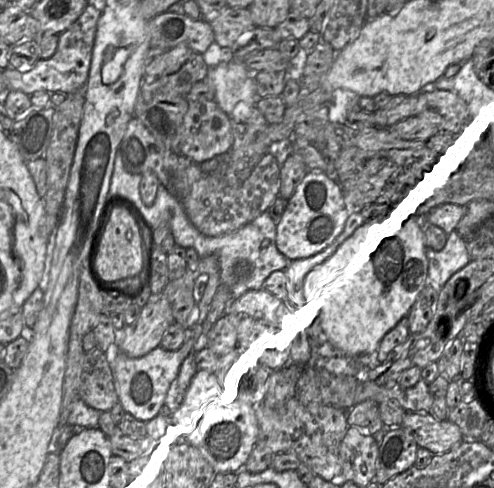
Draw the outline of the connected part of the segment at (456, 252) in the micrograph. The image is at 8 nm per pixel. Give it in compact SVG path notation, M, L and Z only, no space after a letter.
M456 230L447 232L446 244L439 250L425 246L428 281L442 288L449 278L470 262L466 239Z

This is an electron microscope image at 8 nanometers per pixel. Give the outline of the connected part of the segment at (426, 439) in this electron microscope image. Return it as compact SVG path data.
M406 412L401 427L408 431L419 447L426 448L434 455L444 454L464 440L460 428L448 420L439 420L430 412Z

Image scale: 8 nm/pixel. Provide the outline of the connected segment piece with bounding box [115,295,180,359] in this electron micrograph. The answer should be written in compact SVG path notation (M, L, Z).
M151 295L138 321L115 331L116 346L130 358L142 358L161 347L165 334L171 335L177 326L180 325L175 321L168 300L161 295Z

